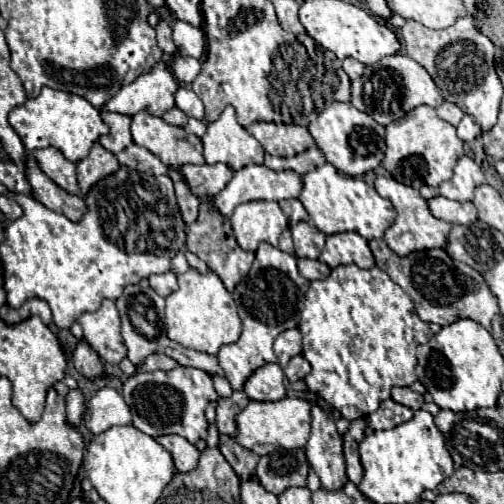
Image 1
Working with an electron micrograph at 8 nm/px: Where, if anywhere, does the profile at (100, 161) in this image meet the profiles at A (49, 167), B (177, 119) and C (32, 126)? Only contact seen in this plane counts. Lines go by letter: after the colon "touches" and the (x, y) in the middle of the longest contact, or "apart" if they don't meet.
A: touches (76, 179)
B: apart
C: touches (88, 153)

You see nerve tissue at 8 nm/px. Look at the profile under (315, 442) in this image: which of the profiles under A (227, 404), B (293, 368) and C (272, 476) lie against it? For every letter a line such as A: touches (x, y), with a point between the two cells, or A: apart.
A: apart
B: apart
C: touches (306, 458)

